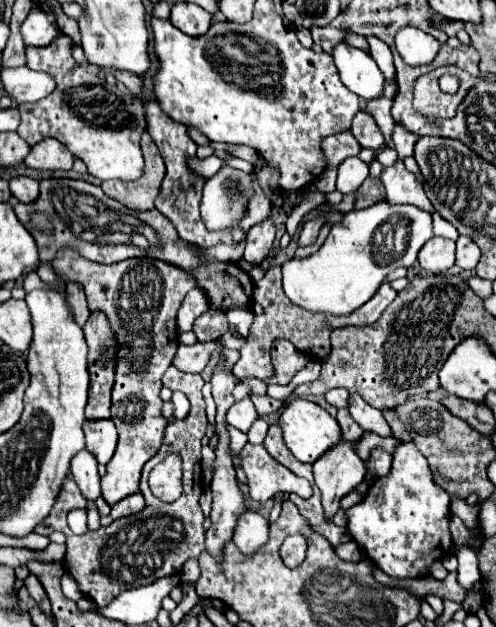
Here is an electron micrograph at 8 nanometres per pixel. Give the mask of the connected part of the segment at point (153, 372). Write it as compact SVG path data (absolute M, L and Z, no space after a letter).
M61 249L51 265L67 279L85 287L89 309L105 311L113 331L117 333L117 371L113 385L111 421L119 431L119 443L115 455L107 463L107 473L101 477L101 495L109 505L135 493L139 489L139 477L143 465L159 451L167 419L161 415L163 401L159 391L163 387L161 377L173 363L177 353L177 323L175 315L189 289L195 287L195 279L173 263L135 257L119 263L91 263L73 249Z

